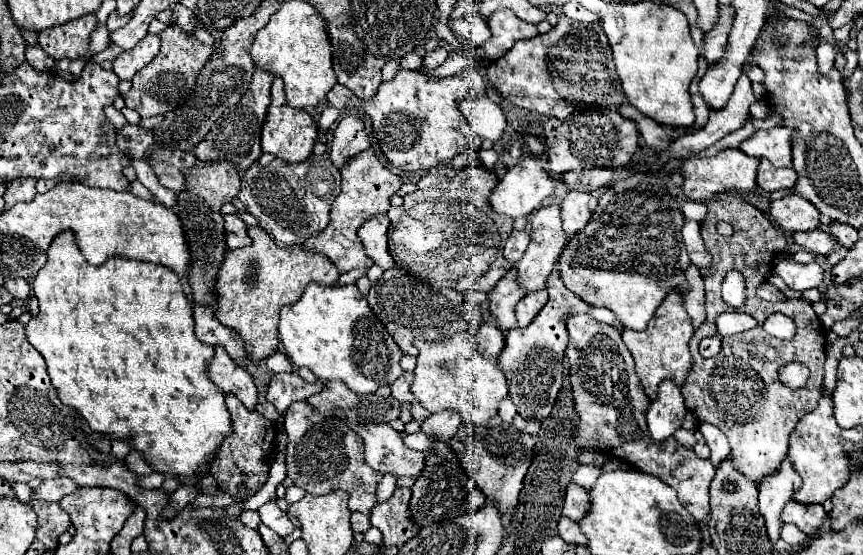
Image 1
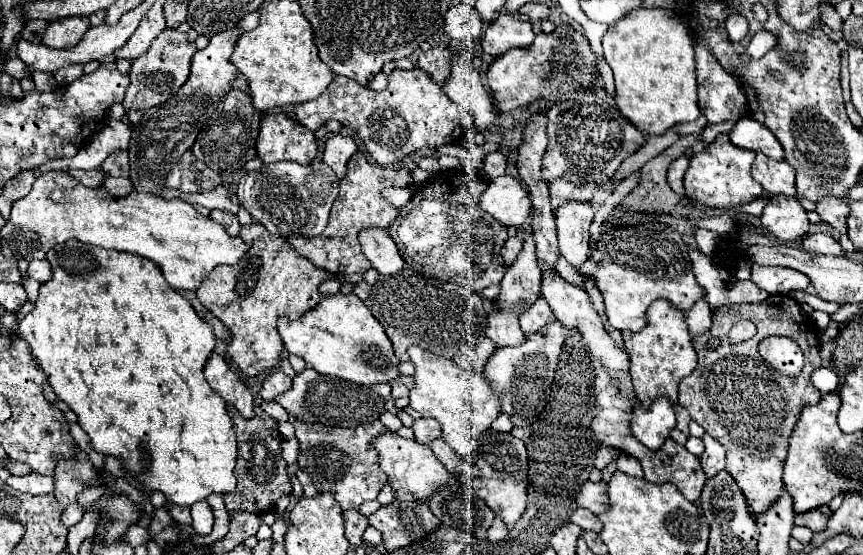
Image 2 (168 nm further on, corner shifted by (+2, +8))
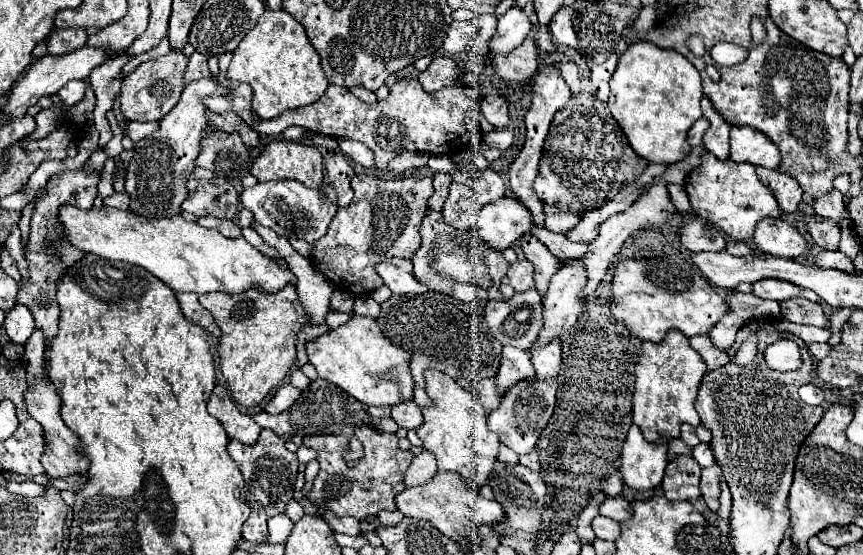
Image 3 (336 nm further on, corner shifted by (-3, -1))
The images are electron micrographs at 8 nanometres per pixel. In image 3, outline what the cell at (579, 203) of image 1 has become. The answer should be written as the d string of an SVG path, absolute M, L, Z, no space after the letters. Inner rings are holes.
M572 260L568 268L560 268L542 298L542 314L544 326L534 340L534 346L546 346L556 338L562 338L576 322L582 300L582 284L586 284L586 268L582 268L580 260Z

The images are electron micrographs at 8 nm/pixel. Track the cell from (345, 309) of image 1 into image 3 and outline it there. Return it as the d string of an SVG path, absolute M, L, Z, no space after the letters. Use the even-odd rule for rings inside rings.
M354 316L346 324L322 334L306 344L308 360L318 376L340 386L364 406L396 406L412 400L414 378L410 374L410 354L394 346L378 328L376 320Z

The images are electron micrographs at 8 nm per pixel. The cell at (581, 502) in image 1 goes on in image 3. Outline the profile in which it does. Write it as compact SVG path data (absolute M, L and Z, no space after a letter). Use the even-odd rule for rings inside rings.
M616 496L616 498L606 498L600 506L600 514L608 516L612 520L624 522L632 516L632 506L624 496Z

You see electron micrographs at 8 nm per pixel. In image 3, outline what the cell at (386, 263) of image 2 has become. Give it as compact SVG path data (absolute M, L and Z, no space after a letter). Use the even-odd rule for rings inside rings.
M394 258L388 262L378 264L376 272L382 276L384 284L396 294L396 296L418 296L424 294L428 288L414 278L412 262Z

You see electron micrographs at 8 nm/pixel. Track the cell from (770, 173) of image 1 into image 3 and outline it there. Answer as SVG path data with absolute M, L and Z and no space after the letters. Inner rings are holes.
M762 166L756 168L756 174L760 182L772 190L774 198L778 200L780 208L786 214L792 214L798 210L798 204L802 202L802 188L798 186L798 182L792 176L786 176L778 170L762 168Z

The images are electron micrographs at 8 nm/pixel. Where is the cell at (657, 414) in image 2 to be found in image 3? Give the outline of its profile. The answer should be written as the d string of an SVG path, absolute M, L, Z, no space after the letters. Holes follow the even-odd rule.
M630 426L620 456L620 472L624 488L652 490L660 486L666 470L666 442L650 444L644 440L638 426Z

